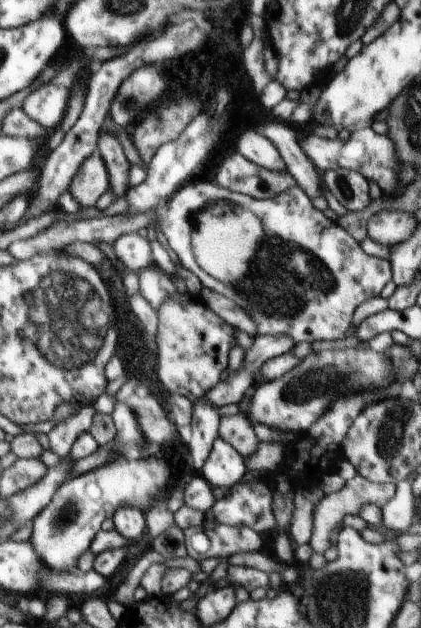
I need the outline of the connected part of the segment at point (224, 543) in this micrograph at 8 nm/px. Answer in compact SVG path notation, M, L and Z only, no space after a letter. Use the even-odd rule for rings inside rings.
M228 524L216 525L211 531L202 525L191 525L183 529L187 555L201 562L206 558L220 558L221 564L209 573L206 583L211 589L218 589L214 586L218 581L222 581L227 575L226 568L229 566L228 558L234 553L246 551L259 552L262 547L262 536L253 529L241 525L240 527ZM198 532L205 532L208 536L211 547L205 554L200 554L194 550L190 544L190 537Z

